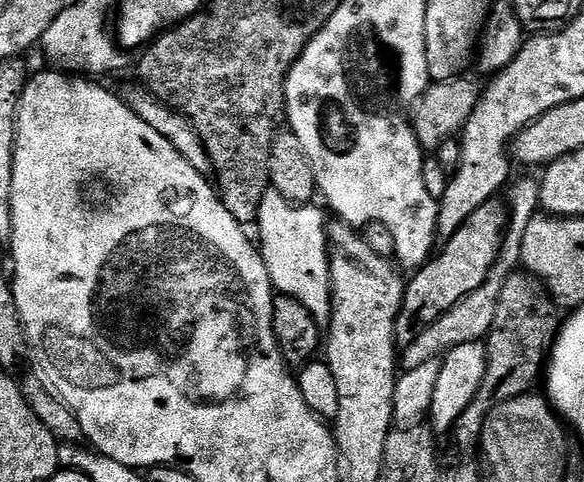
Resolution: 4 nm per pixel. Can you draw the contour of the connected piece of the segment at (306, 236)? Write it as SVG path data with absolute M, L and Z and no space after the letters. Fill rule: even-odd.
M269 190L259 205L255 226L259 228L259 251L272 287L279 294L287 294L305 304L316 319L323 320L330 313L331 302L327 219L313 207L311 204L297 207Z

